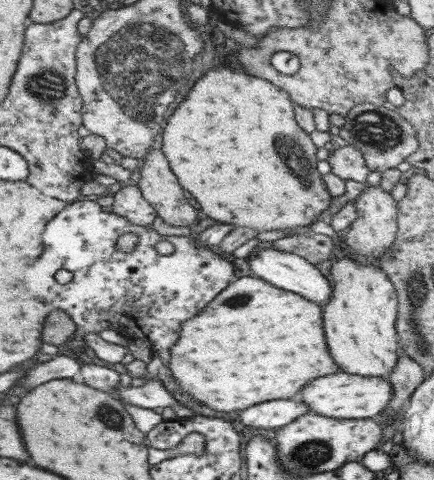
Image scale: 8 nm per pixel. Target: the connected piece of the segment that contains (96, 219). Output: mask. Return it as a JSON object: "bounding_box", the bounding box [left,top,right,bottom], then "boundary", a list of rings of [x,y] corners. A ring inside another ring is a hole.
{"bounding_box":[27,198,235,364],"boundary":[[[95,198],[79,200],[69,203],[58,215],[49,222],[45,230],[45,254],[41,258],[45,268],[31,268],[27,288],[45,298],[45,302],[53,304],[53,308],[61,309],[71,315],[73,321],[78,324],[75,334],[69,338],[63,350],[70,354],[77,354],[81,348],[87,347],[83,341],[85,333],[99,333],[100,330],[110,328],[123,334],[125,338],[137,337],[145,339],[151,347],[155,358],[161,352],[165,364],[169,364],[171,352],[169,348],[179,340],[181,336],[181,324],[195,314],[199,314],[211,300],[215,300],[223,293],[235,277],[235,267],[221,256],[216,249],[201,248],[197,246],[194,238],[189,236],[165,236],[153,230],[152,226],[137,226],[129,222],[124,215],[113,214],[112,211],[103,212]],[[125,234],[137,234],[139,243],[133,251],[119,251],[117,242]],[[167,240],[174,247],[170,255],[157,252],[157,244]],[[59,270],[71,270],[72,280],[66,284],[59,284],[55,280],[55,274]]]}

